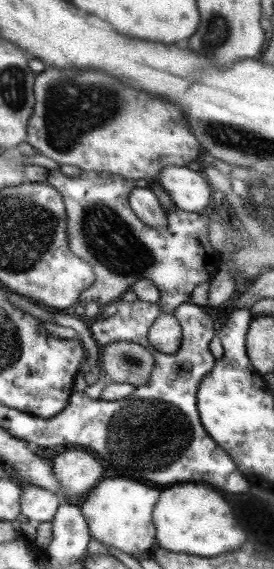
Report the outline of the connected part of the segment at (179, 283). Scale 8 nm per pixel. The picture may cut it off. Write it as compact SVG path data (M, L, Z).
M53 170L47 173L45 184L50 185L63 199L65 213L67 213L68 246L73 255L87 262L94 273L93 283L85 291L79 293L77 301L81 304L94 301L104 306L109 301L117 298L120 293L131 289L136 279L145 278L155 284L159 292L156 304L160 314L153 320L152 326L147 330L148 342L164 354L172 354L177 351L181 341L181 330L176 320L176 307L190 301L191 291L199 283L210 281L213 272L221 263L221 256L209 245L207 239L207 224L214 217L201 213L187 213L174 207L165 210L166 224L163 227L153 229L145 225L131 211L128 204L128 193L136 185L130 179L124 179L118 175L100 173L93 171L83 172L80 176L68 178L60 171Z

